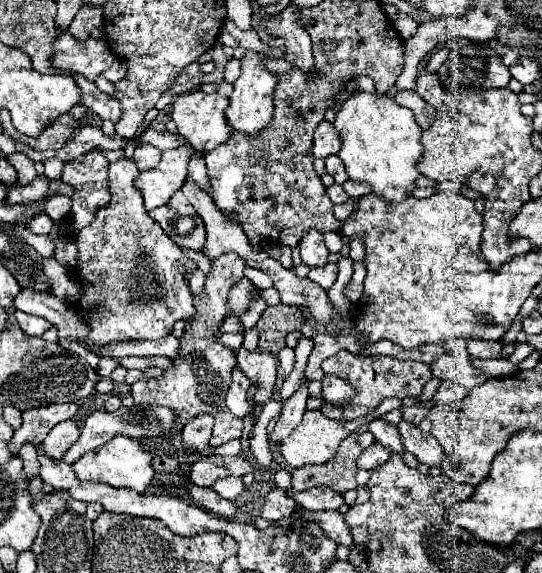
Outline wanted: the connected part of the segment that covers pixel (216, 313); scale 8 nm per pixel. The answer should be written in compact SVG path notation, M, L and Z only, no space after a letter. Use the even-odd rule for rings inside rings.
M220 254L210 260L212 270L206 274L204 292L194 296L196 314L186 320L186 332L180 338L180 352L172 358L172 366L162 372L158 378L140 378L132 384L132 396L136 404L162 404L178 412L178 426L190 422L198 412L210 412L216 420L210 446L220 446L232 438L242 436L242 422L230 416L224 396L232 384L232 370L236 368L236 350L226 348L220 340L220 322L230 314L228 310L228 292L234 284L244 278L246 262L236 254Z

